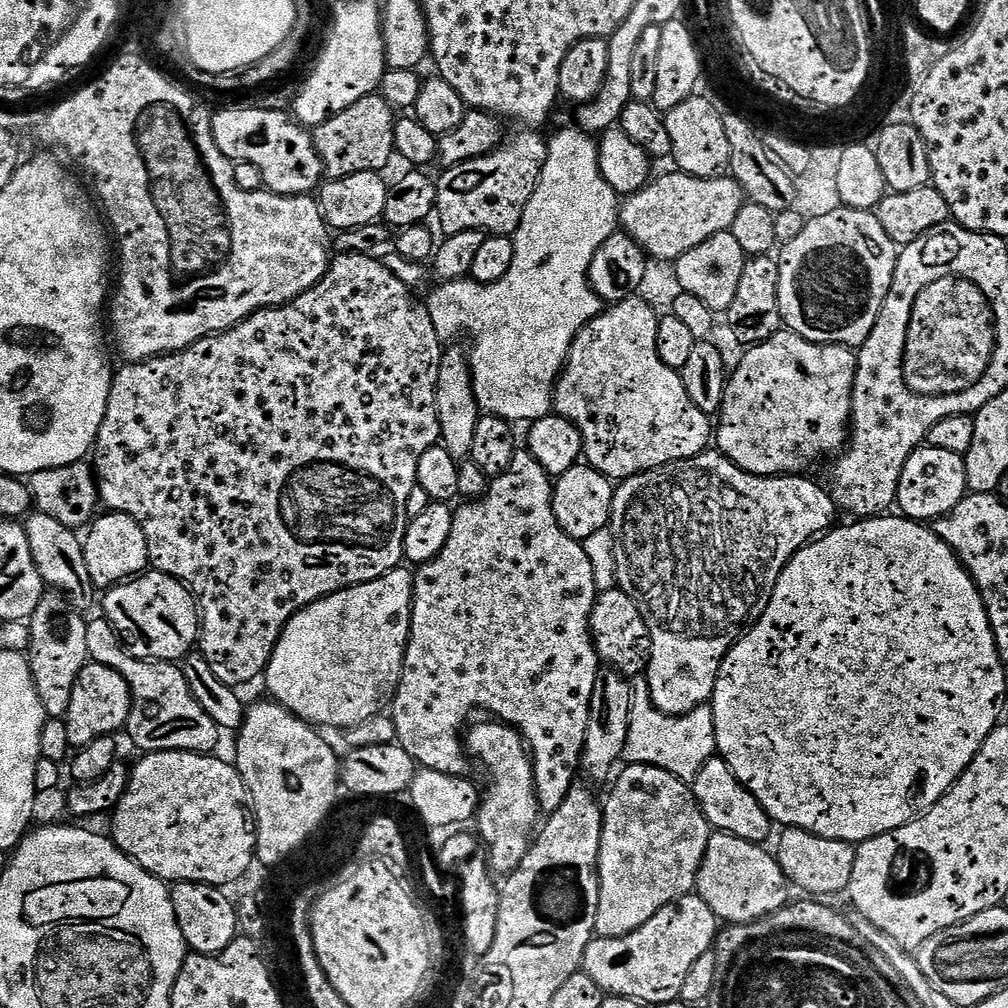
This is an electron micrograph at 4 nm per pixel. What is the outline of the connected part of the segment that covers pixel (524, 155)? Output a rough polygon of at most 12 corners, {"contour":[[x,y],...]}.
{"contour":[[528,132],[441,171],[445,237],[515,233],[548,157]]}

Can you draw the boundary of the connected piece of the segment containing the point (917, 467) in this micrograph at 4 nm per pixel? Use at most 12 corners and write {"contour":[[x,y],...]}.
{"contour":[[921,446],[902,470],[896,504],[935,522],[969,492],[964,457]]}

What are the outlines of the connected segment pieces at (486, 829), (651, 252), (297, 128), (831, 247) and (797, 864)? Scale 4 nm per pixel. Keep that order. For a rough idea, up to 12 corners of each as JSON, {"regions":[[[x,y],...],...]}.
{"regions":[[[473,723],[488,771],[478,835],[507,878],[542,820],[532,754],[510,724]],[[672,170],[619,219],[653,261],[729,231],[746,203],[728,174]],[[224,108],[218,150],[258,166],[267,191],[315,193],[313,133],[287,111]],[[875,211],[811,217],[783,245],[780,318],[859,349],[896,269]],[[784,828],[780,869],[801,893],[847,893],[857,845]]]}

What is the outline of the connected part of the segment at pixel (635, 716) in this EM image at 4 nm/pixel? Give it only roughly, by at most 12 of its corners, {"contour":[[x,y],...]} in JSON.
{"contour":[[635,681],[625,765],[691,782],[717,755],[714,714],[668,716]]}

